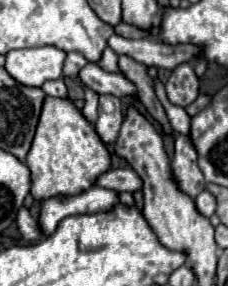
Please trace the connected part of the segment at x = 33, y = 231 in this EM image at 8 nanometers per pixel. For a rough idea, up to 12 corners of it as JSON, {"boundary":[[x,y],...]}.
{"boundary":[[25,206],[19,210],[17,226],[25,242],[43,238],[37,220]]}

